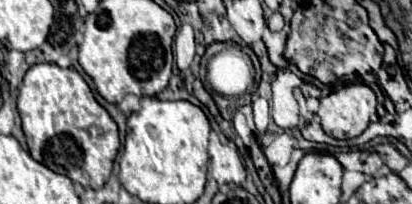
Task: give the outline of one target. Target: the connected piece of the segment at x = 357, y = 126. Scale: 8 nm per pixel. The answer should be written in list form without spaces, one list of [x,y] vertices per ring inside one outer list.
[[[346,85],[320,97],[322,129],[336,139],[358,137],[376,113],[376,95],[366,85]]]

